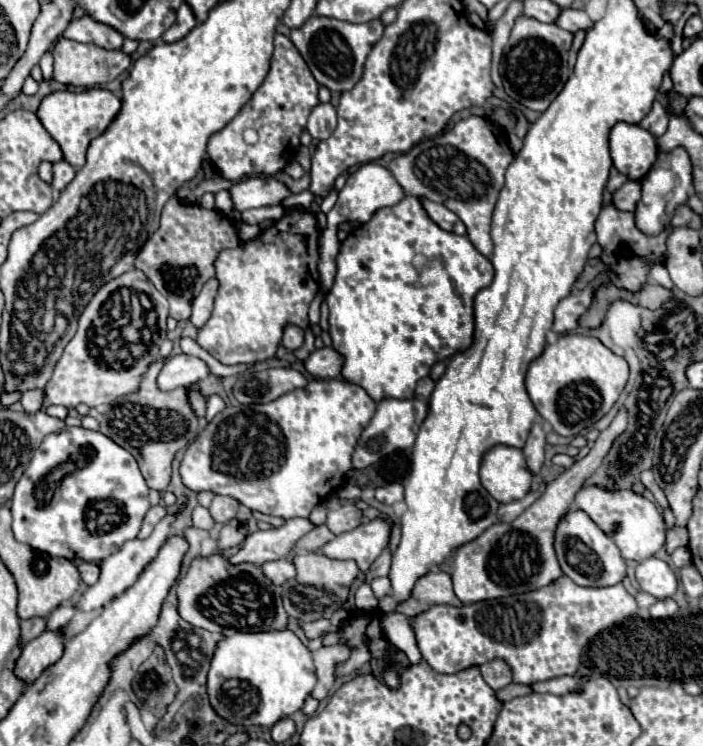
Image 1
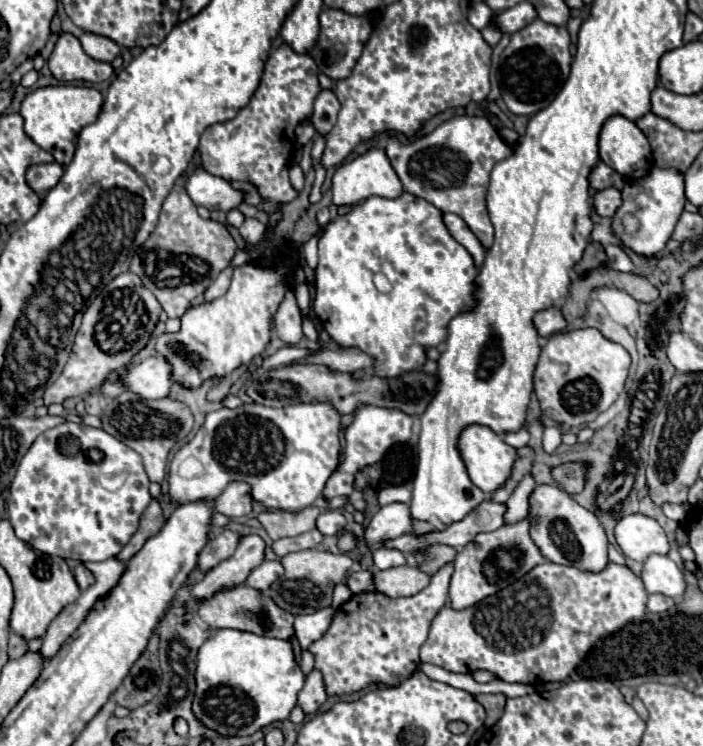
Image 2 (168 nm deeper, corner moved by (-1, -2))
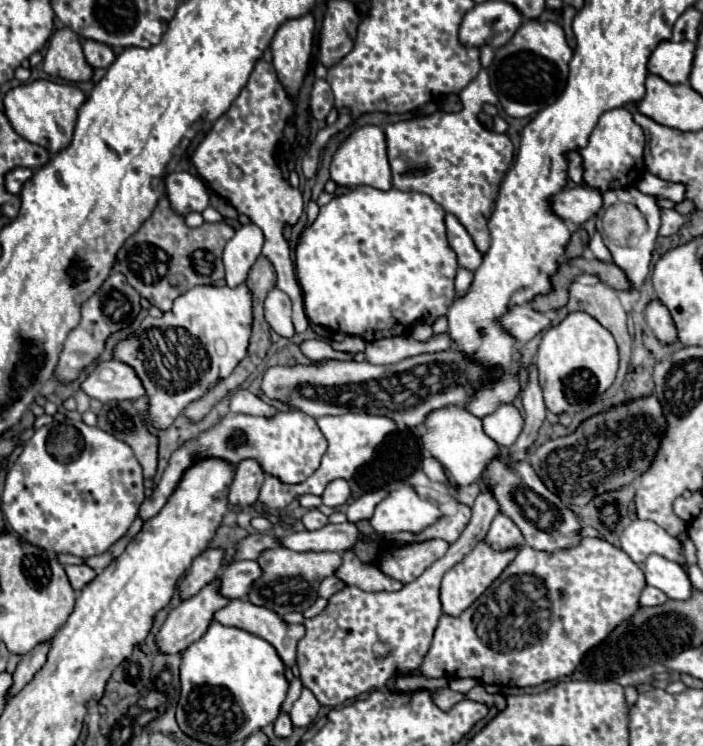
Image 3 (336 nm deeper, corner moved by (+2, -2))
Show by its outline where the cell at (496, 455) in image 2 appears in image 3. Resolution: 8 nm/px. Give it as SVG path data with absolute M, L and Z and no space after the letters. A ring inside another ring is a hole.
M457 405L431 411L425 417L425 423L421 423L421 441L425 451L431 457L435 457L445 469L449 469L459 485L479 483L481 473L489 465L489 461L493 461L499 453L497 443L493 443L493 439L485 435L481 419L469 413L467 407L457 407Z

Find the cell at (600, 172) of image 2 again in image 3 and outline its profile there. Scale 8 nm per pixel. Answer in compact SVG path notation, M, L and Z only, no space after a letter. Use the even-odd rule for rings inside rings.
M567 151L567 175L573 183L583 185L583 169L581 169L581 157L577 151Z

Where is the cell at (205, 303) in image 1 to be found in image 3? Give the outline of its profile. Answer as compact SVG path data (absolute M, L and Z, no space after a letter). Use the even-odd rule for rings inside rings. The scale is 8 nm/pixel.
M243 225L235 231L233 239L225 245L225 281L229 287L237 287L247 279L247 273L255 259L261 255L263 231L257 225Z

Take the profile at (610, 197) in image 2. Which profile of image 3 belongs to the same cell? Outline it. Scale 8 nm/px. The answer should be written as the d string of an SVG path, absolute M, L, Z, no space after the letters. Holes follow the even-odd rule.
M585 185L581 187L565 187L557 195L553 195L551 211L563 219L563 221L573 221L573 223L585 223L589 217L593 217L601 205L601 193L597 189L589 189Z

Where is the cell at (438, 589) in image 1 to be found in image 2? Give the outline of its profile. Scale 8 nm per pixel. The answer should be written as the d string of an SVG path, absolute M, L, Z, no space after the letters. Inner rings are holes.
M410 565L386 569L386 571L374 571L376 591L388 597L412 597L420 593L424 587L428 587L428 583L430 583L430 575Z

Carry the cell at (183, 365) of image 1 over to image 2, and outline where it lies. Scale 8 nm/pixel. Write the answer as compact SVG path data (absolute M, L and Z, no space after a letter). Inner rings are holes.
M162 355L148 357L140 365L130 365L122 377L128 391L134 391L144 399L164 399L174 385L172 365Z

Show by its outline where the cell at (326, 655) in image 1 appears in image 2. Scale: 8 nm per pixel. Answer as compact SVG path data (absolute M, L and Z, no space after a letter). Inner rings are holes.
M312 669L306 677L306 685L298 695L298 703L302 705L304 713L316 713L320 709L320 705L326 701L326 685L324 685L324 677L320 671Z

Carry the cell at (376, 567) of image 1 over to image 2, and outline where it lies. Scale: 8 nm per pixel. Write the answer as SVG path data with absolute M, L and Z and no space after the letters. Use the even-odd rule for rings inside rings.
M358 571L358 573L350 573L348 577L348 587L352 589L354 595L358 593L368 593L368 591L374 591L374 573L372 571Z

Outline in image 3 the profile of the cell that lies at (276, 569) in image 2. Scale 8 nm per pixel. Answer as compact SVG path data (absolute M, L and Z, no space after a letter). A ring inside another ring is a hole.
M233 561L219 573L219 591L225 599L245 599L259 575L261 567L257 561Z

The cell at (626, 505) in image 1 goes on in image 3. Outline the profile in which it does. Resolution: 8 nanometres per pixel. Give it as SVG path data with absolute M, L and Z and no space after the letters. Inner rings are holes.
M631 521L631 525L621 535L621 549L635 563L643 563L651 553L657 553L679 565L685 565L681 541L653 521Z

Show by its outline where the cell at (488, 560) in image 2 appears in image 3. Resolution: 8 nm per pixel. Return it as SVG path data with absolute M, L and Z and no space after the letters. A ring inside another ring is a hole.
M479 541L477 547L467 557L463 557L461 563L457 563L451 571L445 573L445 577L441 581L441 605L443 605L443 613L447 613L451 617L461 615L501 575L501 571L515 559L515 555L517 555L517 549L495 551L485 541Z

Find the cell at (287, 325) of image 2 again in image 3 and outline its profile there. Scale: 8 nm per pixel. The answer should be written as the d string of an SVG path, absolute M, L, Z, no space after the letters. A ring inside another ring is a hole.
M277 287L269 291L263 307L265 307L265 319L273 331L277 331L281 337L295 335L295 329L291 323L291 299L283 291L279 291Z

